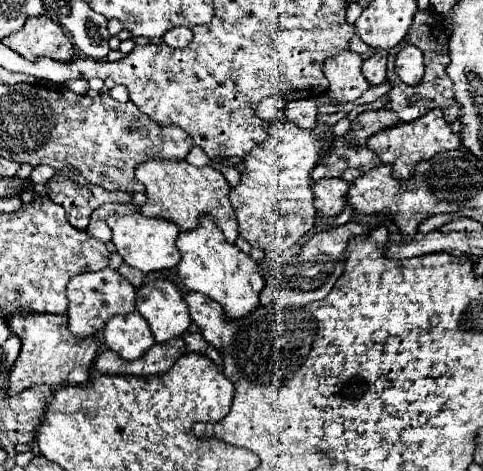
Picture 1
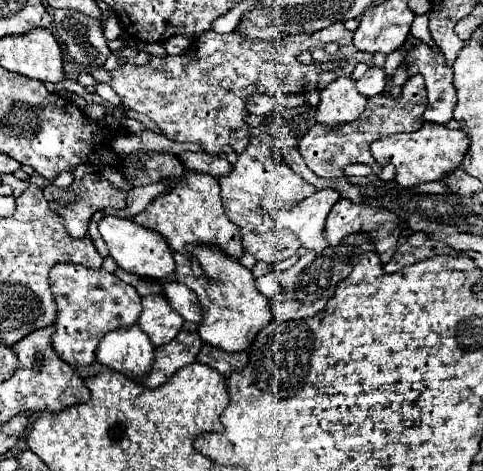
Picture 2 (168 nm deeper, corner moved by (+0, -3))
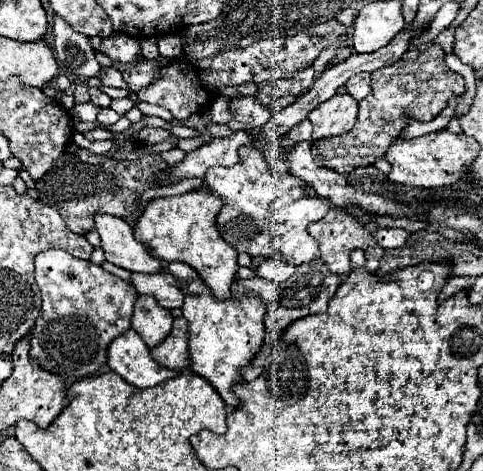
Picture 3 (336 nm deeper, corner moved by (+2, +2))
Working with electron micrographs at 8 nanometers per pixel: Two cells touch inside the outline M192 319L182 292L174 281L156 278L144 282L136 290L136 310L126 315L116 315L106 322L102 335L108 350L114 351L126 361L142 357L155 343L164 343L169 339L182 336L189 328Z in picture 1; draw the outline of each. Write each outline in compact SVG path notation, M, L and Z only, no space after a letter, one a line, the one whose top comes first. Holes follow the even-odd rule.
M166 278L144 282L136 290L136 310L148 322L156 343L182 336L192 323L182 292Z
M137 310L112 317L106 322L102 335L108 350L126 361L142 357L156 343L148 322Z

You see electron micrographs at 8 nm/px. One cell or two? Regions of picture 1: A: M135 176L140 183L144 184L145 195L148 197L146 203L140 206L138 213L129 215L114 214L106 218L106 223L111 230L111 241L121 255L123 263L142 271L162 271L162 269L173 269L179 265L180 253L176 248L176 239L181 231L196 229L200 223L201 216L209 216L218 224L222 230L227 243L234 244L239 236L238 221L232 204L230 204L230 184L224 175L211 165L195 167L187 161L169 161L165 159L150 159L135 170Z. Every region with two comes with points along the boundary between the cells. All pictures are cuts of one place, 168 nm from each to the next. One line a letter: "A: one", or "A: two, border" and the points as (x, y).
A: two, border (139, 212), (146, 216), (165, 218), (174, 223), (179, 231)

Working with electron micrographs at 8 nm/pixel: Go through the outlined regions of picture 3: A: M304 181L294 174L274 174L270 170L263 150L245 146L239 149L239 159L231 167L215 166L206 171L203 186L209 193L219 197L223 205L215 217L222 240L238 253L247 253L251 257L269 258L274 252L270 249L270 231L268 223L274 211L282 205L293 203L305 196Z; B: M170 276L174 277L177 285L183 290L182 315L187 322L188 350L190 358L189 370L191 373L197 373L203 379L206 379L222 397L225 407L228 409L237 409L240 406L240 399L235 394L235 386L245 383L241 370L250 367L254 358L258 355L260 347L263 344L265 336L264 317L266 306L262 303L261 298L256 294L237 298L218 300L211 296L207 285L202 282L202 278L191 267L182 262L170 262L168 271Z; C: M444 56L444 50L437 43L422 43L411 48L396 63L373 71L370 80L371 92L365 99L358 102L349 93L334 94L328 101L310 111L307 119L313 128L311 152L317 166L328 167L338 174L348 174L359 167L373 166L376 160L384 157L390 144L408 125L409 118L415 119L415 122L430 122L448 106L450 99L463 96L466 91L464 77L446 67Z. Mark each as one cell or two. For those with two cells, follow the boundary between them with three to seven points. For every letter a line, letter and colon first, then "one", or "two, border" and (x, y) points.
A: one
B: one
C: two, border (359, 102), (357, 105), (357, 115), (350, 130), (339, 135), (311, 140)

